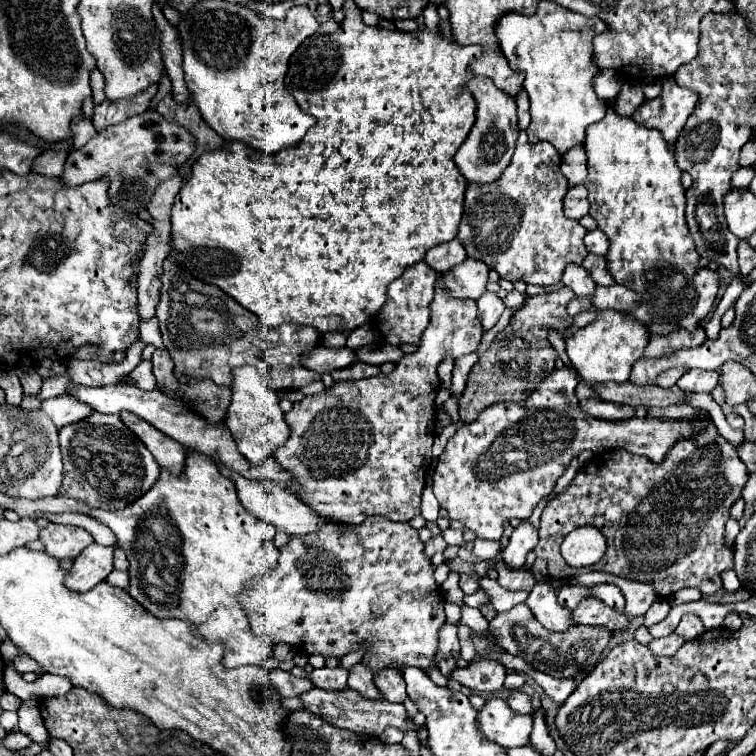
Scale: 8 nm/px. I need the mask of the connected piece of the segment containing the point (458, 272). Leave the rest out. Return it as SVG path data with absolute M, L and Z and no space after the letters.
M473 258L457 264L453 270L441 274L439 284L449 290L455 298L471 298L477 300L487 286L487 272L489 268Z

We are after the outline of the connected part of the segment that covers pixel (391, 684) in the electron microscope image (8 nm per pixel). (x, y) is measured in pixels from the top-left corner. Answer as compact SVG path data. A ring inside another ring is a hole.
M393 668L383 670L375 678L375 686L383 692L383 696L389 702L405 702L407 700L407 692L403 686L403 674L399 674L399 670L393 670Z

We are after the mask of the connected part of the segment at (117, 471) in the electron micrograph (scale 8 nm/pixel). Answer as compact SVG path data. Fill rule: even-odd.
M93 412L91 416L59 430L63 456L61 496L83 500L93 508L117 510L141 498L159 478L159 464L145 444L115 414Z

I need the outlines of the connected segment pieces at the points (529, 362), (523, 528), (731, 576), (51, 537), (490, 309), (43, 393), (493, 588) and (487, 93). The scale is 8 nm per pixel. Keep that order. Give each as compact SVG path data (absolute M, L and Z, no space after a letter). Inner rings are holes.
M563 286L551 294L545 292L527 298L525 306L513 314L509 326L495 336L489 350L479 358L479 362L469 372L467 388L459 400L461 420L473 422L483 408L495 402L523 402L523 398L527 398L531 390L535 390L535 386L543 382L543 378L547 378L551 370L555 370L555 360L559 358L559 354L551 350L547 332L549 328L557 328L561 332L571 324L573 318L567 314L567 304L573 296L575 294L571 294L571 290Z
M523 520L511 534L509 546L503 552L503 560L509 568L521 568L525 556L537 546L539 542L539 528L533 526L529 520Z
M723 572L721 578L723 578L723 586L725 586L727 592L737 592L737 590L741 590L741 582L739 582L739 578L737 578L735 572L727 572L727 574Z
M49 524L41 530L41 542L45 544L47 554L65 560L79 556L89 544L93 544L93 536L79 526Z
M485 292L479 300L477 300L477 308L479 308L479 320L483 324L485 330L493 328L495 322L499 320L501 312L505 310L503 300L495 294L495 292Z
M65 370L61 376L53 376L53 378L47 378L43 380L43 388L39 390L39 394L35 398L39 400L47 400L51 396L59 396L59 394L65 394L67 390L67 382L69 382L69 372Z
M483 578L481 580L481 588L491 596L491 604L495 606L497 612L509 612L515 604L519 602L525 602L527 600L527 592L511 592L511 590L505 590L503 586L499 586L497 580L491 580L491 578Z
M473 76L467 82L467 90L473 94L477 102L477 120L467 140L461 144L459 152L455 154L455 164L469 182L489 184L495 182L511 162L517 142L517 132L519 132L517 104L515 98L511 98L511 94L503 94L503 90L499 90L487 76Z

